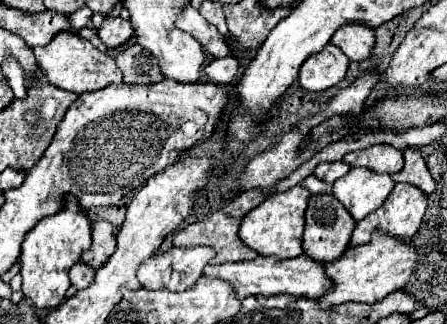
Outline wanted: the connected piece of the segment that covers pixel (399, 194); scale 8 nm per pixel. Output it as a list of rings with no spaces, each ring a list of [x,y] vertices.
[[[398,183],[378,211],[356,223],[356,231],[352,233],[352,247],[368,243],[370,233],[376,227],[400,239],[414,237],[422,223],[426,207],[428,195],[424,195],[424,191],[418,191],[418,187],[410,183]]]

